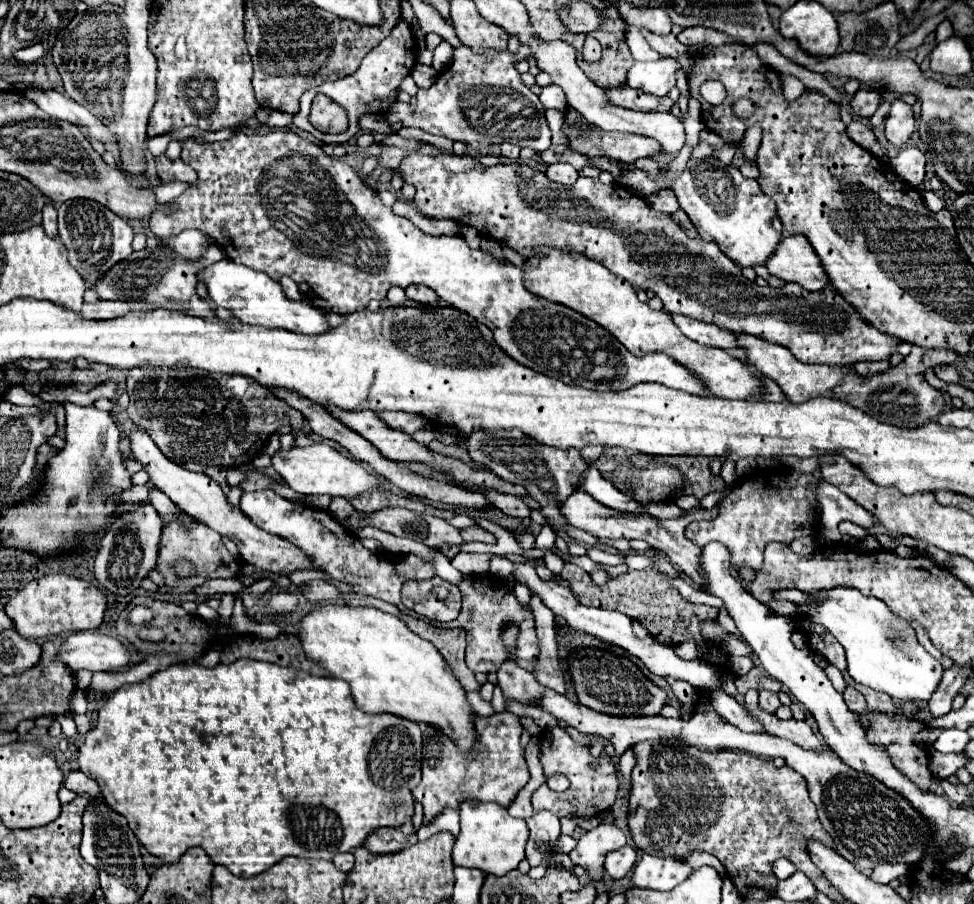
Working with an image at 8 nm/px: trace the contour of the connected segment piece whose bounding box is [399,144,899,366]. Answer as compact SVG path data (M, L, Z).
M423 144L423 146L419 146L417 150L409 152L409 156L407 156L407 158L403 160L403 164L399 166L399 170L401 170L405 182L407 182L407 184L413 184L413 186L417 188L417 194L415 194L415 200L413 200L415 206L417 206L417 210L419 210L421 214L429 216L429 218L437 218L437 220L439 220L439 218L451 218L451 220L455 220L455 222L459 222L459 224L473 226L473 228L477 228L483 236L507 244L509 248L513 248L513 250L519 252L521 256L531 256L533 250L535 250L535 246L553 246L553 248L567 250L567 252L575 250L575 252L579 252L579 254L583 254L583 256L587 256L587 258L591 258L591 260L603 264L603 266L609 268L613 274L625 278L635 290L645 290L645 292L651 290L655 296L659 296L659 298L663 300L663 308L665 308L665 312L669 312L669 314L691 316L691 318L701 320L701 322L717 324L719 328L731 330L731 332L735 332L735 334L751 334L751 336L759 336L759 338L763 338L763 340L767 340L767 342L783 344L783 346L789 348L789 350L793 352L793 356L795 356L797 360L801 360L801 362L807 362L807 364L831 364L831 366L851 366L851 364L855 364L855 362L859 362L859 360L867 360L867 362L889 360L891 352L895 352L897 346L899 346L899 340L895 340L895 338L891 338L891 336L879 332L875 326L867 324L867 322L859 316L859 312L855 312L855 308L851 308L851 304L849 304L839 292L835 292L835 290L831 290L831 288L827 288L825 294L823 294L823 292L807 292L805 288L799 288L797 284L785 284L783 288L769 288L769 286L767 286L767 288L763 288L763 286L759 288L755 282L747 280L747 278L741 274L741 268L739 268L733 260L729 260L729 258L719 250L717 244L707 242L707 240L703 240L703 238L689 238L689 236L673 222L673 218L671 218L669 214L663 214L663 212L653 210L653 208L645 202L645 198L641 198L641 196L637 196L635 192L623 188L621 184L605 186L605 184L601 184L599 180L583 178L583 176L581 176L581 178L575 182L575 186L563 188L563 186L559 186L559 184L551 184L551 182L547 180L545 174L541 174L541 172L537 172L537 170L533 170L533 168L529 168L529 166L517 166L517 164L503 166L503 164L497 164L497 166L485 168L485 166L477 164L477 160L473 160L471 156L447 156L447 154L437 152L435 146L429 146L429 144Z

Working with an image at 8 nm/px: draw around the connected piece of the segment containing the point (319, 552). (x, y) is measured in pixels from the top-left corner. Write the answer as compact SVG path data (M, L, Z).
M259 490L259 492L245 492L243 498L241 498L241 512L245 516L251 518L253 524L257 524L261 530L273 534L273 536L279 536L287 542L291 542L293 546L297 546L305 556L311 558L311 564L315 570L321 570L325 572L329 578L337 580L337 582L347 582L355 594L367 594L367 596L373 596L379 600L389 602L393 606L397 606L401 612L405 614L411 614L411 616L425 620L430 623L428 618L418 615L415 611L409 610L401 604L401 586L409 580L429 580L433 576L437 576L435 568L431 562L415 556L415 554L405 554L405 560L403 556L395 556L395 554L385 554L385 552L369 552L361 542L359 538L355 536L347 536L345 528L329 514L329 512L323 512L323 510L313 510L313 508L307 508L303 504L297 504L297 502L289 502L281 496L277 496L273 490Z

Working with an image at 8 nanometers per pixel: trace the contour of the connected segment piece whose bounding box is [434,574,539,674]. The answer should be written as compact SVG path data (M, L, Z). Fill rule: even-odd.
M463 574L463 580L459 582L459 590L463 594L463 608L461 614L450 622L434 620L436 628L463 628L467 632L467 650L465 650L465 662L473 672L497 672L499 666L511 658L517 666L525 668L527 672L535 670L535 660L539 658L539 640L535 634L535 618L529 608L519 604L513 590L507 586L503 578L497 578L493 574ZM515 624L519 628L517 642L513 648L507 648L501 640L501 632L505 626Z

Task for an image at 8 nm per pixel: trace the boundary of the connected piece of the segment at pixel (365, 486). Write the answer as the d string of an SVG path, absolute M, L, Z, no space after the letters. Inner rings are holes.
M311 444L307 448L293 446L289 450L279 448L271 456L275 472L299 494L329 494L329 496L357 496L365 490L377 488L379 480L369 474L357 460L343 456L327 444Z

